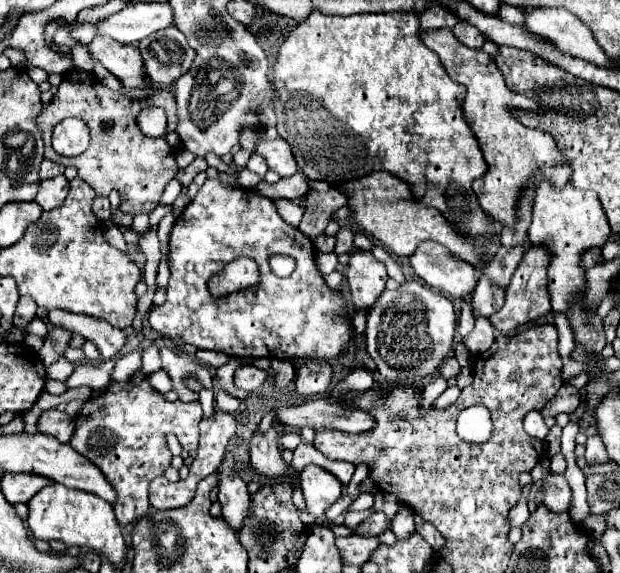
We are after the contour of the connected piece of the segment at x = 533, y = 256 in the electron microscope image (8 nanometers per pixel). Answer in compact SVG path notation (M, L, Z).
M530 245L524 259L520 261L520 265L514 271L510 285L506 287L504 307L496 315L490 317L490 323L500 333L516 331L516 327L532 323L550 311L550 295L548 295L548 263L550 263L550 259L552 259L552 255L548 255L548 251L544 251L544 247Z

